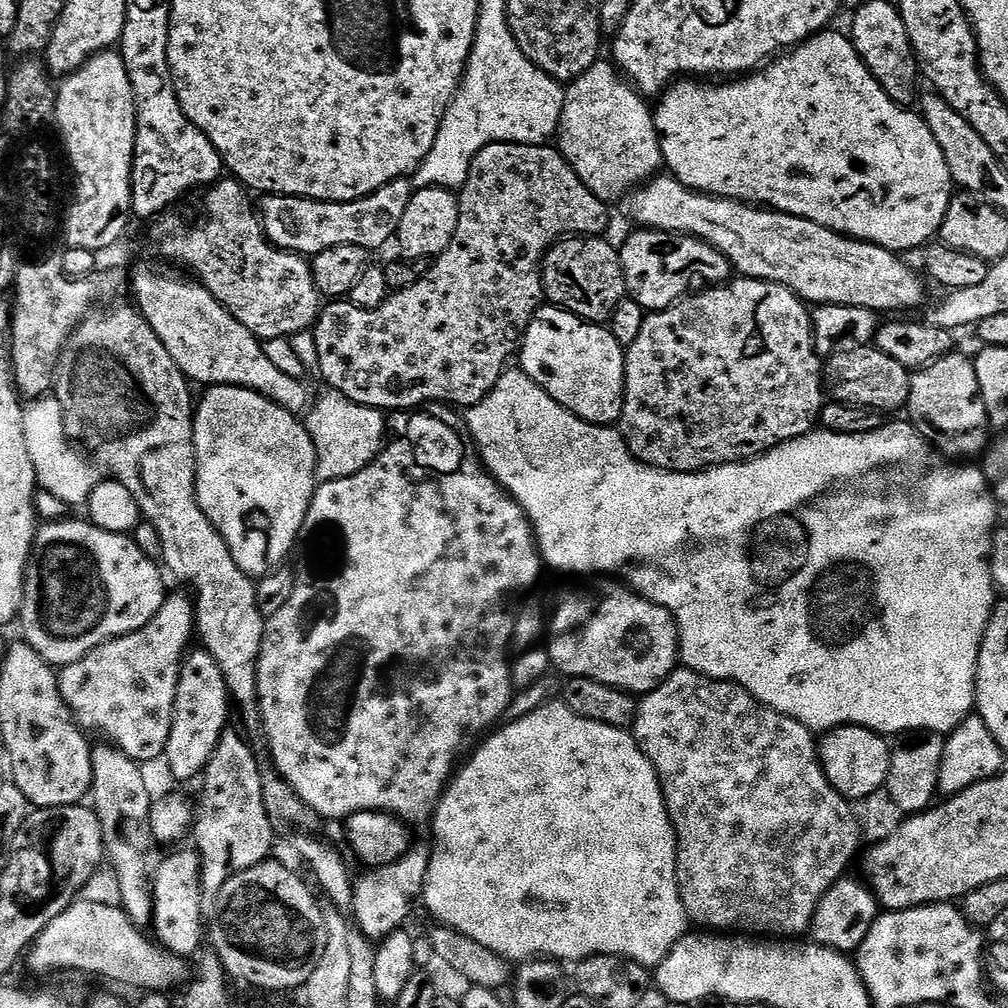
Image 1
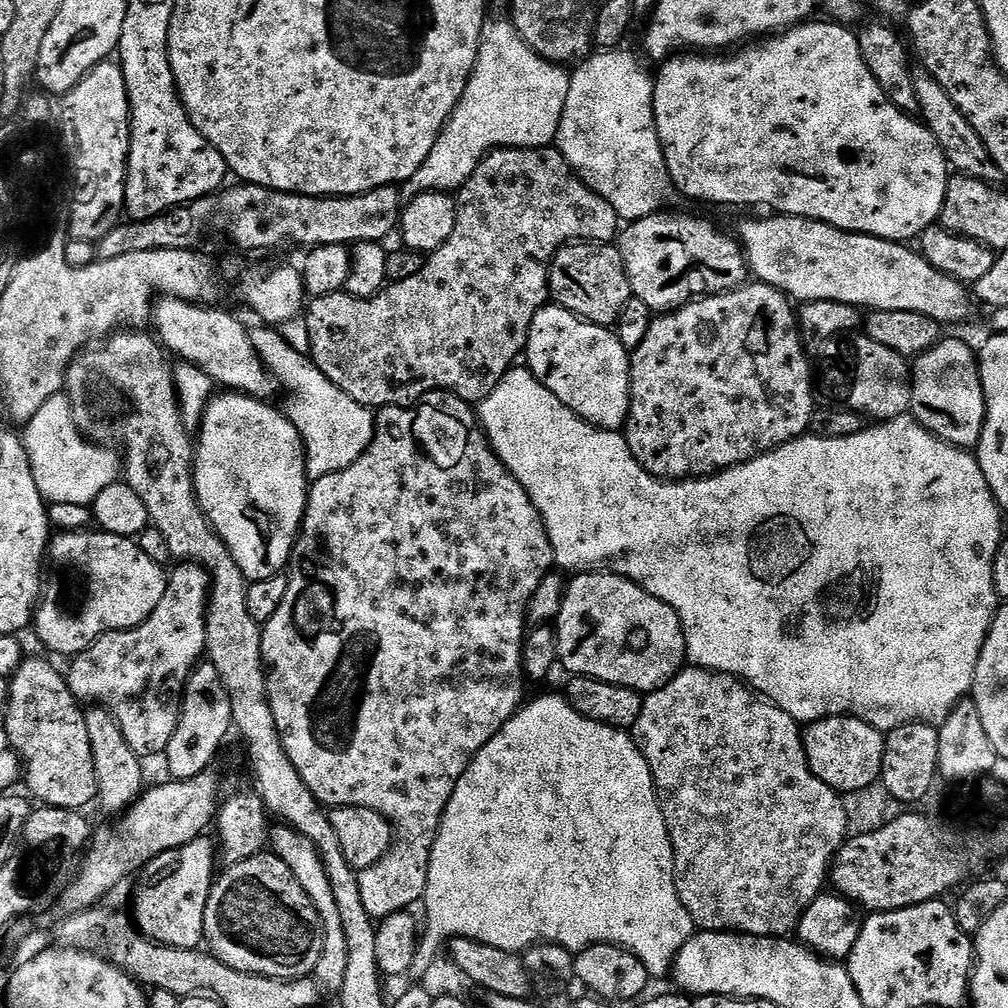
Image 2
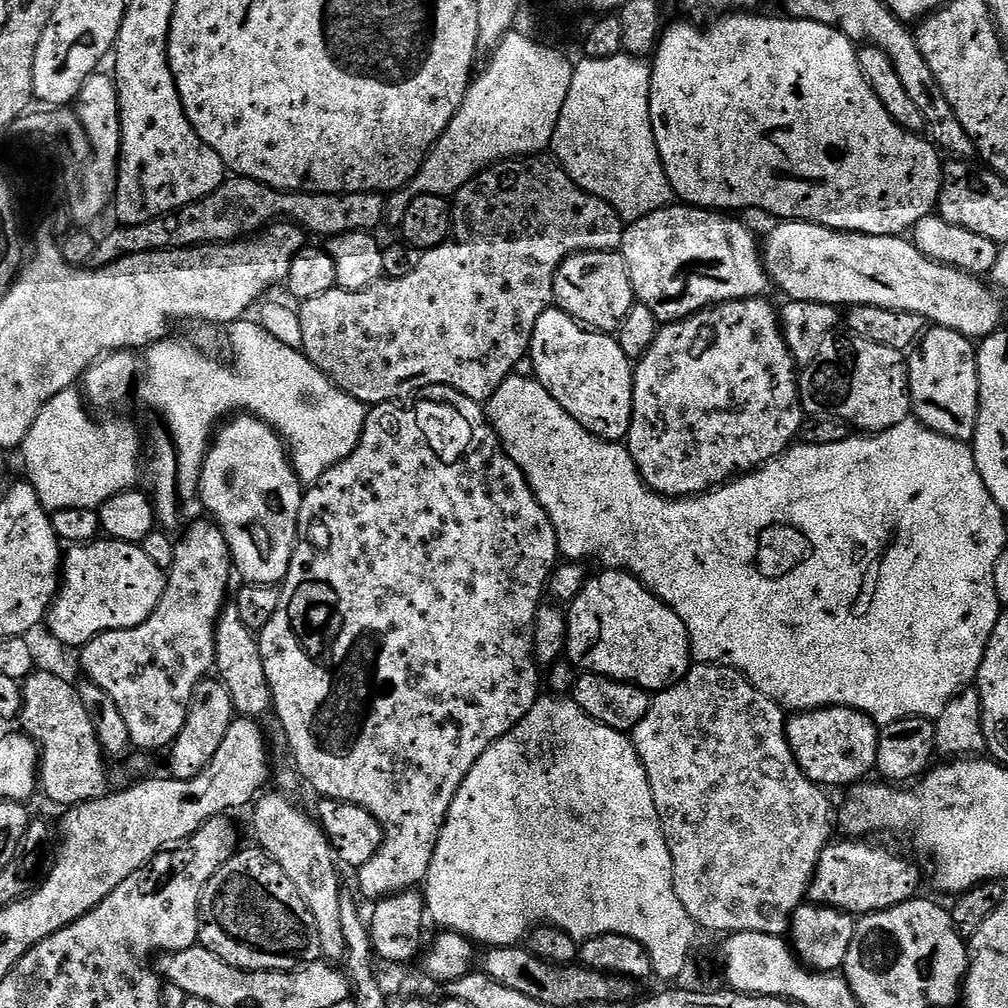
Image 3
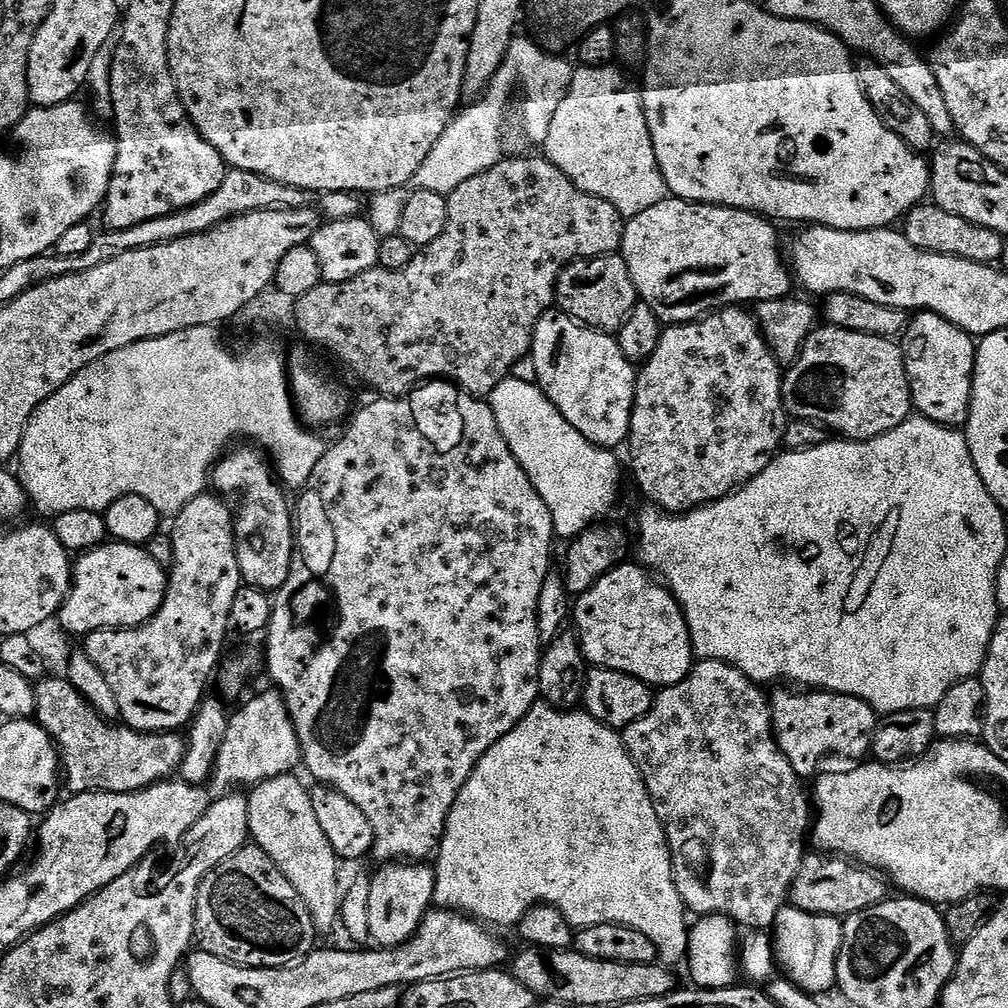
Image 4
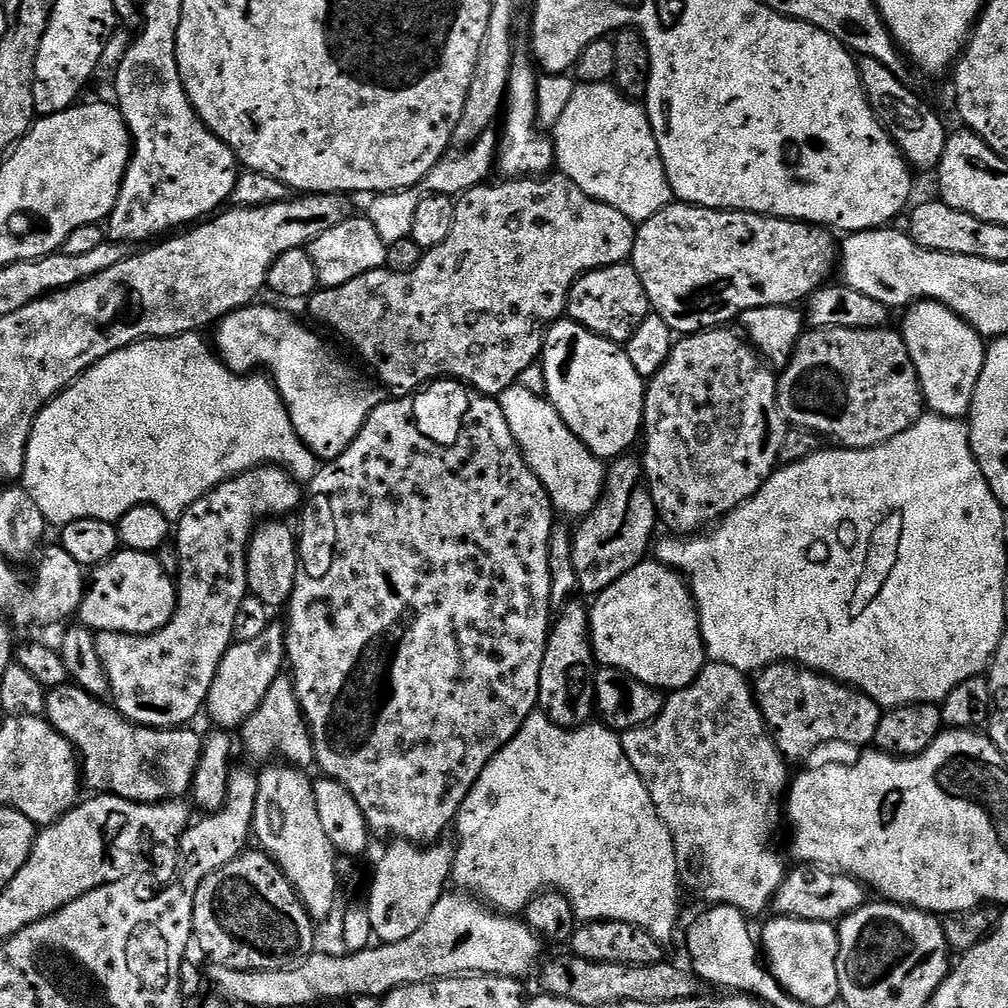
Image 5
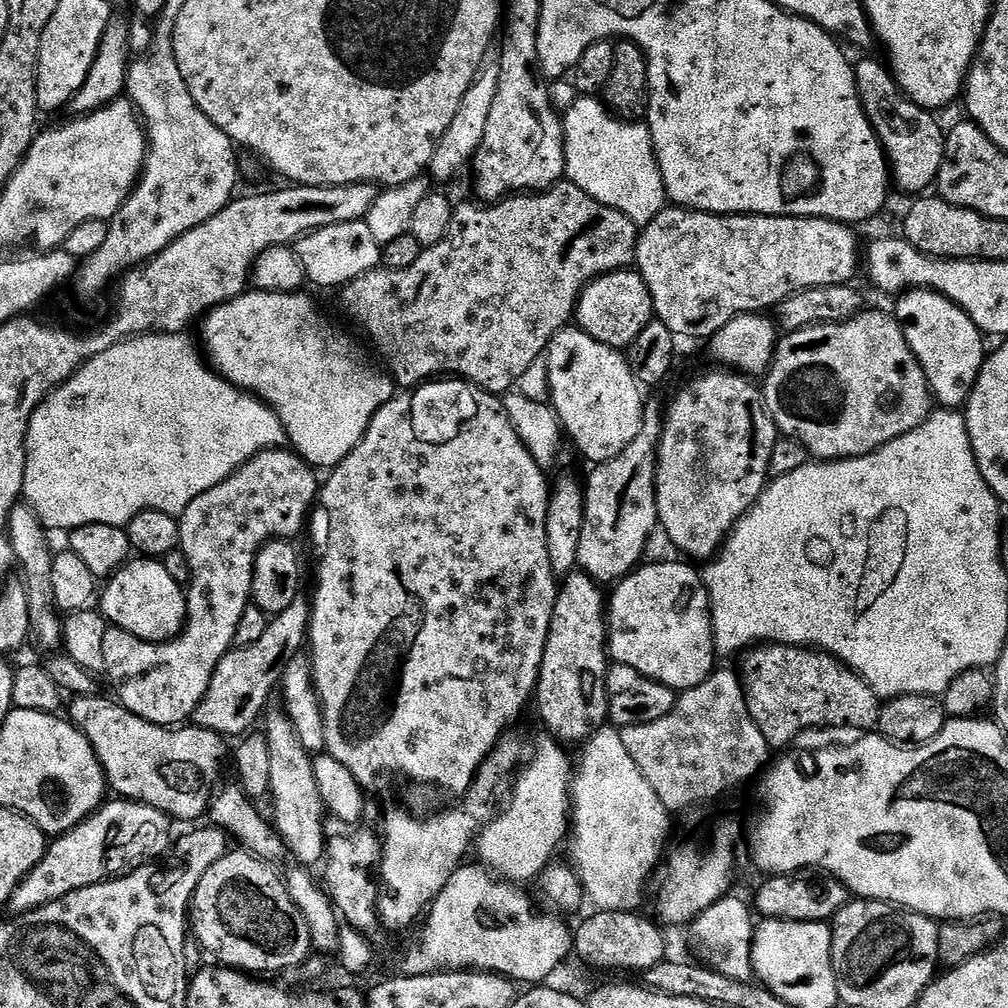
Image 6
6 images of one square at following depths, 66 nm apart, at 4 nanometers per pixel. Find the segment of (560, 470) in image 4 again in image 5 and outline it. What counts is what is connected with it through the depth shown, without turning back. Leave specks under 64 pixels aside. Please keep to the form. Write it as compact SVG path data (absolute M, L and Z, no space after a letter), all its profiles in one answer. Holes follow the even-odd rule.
M515 383L498 397L502 414L506 414L506 426L514 434L514 442L522 450L530 470L542 482L552 499L552 507L564 516L583 518L589 516L600 497L604 495L606 464L599 460L588 447L562 422L562 414L543 395L531 393L520 383Z

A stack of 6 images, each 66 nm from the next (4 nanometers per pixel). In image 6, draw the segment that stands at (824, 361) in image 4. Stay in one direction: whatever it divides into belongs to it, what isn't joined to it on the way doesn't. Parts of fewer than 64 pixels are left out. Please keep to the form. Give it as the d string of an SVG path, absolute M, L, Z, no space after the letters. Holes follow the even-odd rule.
M865 310L841 324L811 324L808 328L787 333L777 343L772 365L768 367L768 371L762 380L762 391L764 404L768 408L768 413L772 415L772 421L776 424L777 429L783 435L793 436L795 440L802 442L802 446L806 446L809 457L820 462L826 460L849 460L855 456L865 456L871 452L877 452L882 446L894 442L894 438L902 438L902 434L917 428L934 408L934 397L931 388L928 386L926 374L922 370L918 358L910 350L902 326L897 322L895 315L891 311L871 312L871 310Z

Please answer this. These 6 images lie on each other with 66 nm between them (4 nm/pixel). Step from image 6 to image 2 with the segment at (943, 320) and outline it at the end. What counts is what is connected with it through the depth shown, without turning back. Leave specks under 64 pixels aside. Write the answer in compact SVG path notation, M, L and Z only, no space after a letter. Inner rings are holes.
M941 338L933 348L915 357L911 365L911 419L955 448L972 450L979 445L986 418L984 387L977 353L964 340Z

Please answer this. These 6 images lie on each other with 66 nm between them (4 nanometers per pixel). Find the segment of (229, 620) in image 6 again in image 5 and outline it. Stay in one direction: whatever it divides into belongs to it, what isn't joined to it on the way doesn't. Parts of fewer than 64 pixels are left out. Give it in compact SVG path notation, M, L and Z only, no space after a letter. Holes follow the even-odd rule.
M265 464L222 482L180 515L174 528L174 543L180 555L181 569L192 568L192 589L189 592L177 591L172 621L165 628L151 632L149 636L135 636L125 632L95 633L98 658L102 658L110 700L117 712L141 728L183 728L191 725L191 720L199 712L201 715L208 703L210 686L218 666L234 643L234 618L238 615L238 606L242 598L250 595L248 542L252 533L261 522L269 518L284 518L287 512L295 513L301 504L302 485L292 477L291 472L275 464Z

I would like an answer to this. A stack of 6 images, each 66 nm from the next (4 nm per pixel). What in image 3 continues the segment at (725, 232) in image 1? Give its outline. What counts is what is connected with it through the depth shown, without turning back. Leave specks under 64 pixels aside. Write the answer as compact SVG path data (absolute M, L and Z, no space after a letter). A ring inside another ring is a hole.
M786 220L777 225L769 234L768 241L763 241L762 255L771 283L775 287L777 284L788 300L837 306L865 304L882 306L886 310L906 310L924 317L929 325L949 328L973 342L983 340L1001 327L1000 319L1004 316L1004 308L999 300L1001 297L981 277L926 258L912 245L911 239L903 235L867 236L861 232L835 232L833 228L805 220Z

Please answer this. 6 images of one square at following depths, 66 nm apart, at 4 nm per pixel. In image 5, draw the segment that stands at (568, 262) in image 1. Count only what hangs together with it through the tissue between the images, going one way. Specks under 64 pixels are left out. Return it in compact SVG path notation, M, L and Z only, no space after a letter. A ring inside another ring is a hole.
M630 262L612 264L608 268L595 268L593 272L585 272L573 282L572 289L568 292L567 319L621 346L627 345L634 330L642 326L642 322L649 314L650 309L646 290L642 286L642 278L638 278Z

